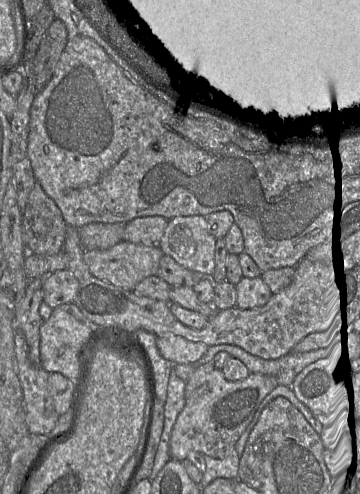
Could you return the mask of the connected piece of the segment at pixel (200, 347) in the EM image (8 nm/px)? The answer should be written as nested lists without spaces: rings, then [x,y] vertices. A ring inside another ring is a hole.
[[[157,336],[156,345],[160,354],[172,363],[195,364],[209,346],[202,342],[189,341],[181,336]]]

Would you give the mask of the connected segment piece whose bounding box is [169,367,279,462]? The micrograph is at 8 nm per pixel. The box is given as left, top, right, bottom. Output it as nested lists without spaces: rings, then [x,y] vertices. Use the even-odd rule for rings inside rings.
[[[215,368],[205,382],[186,399],[169,439],[171,459],[182,462],[191,451],[215,459],[224,459],[235,451],[235,446],[245,430],[252,431],[260,413],[261,403],[279,385],[278,380],[265,374],[253,374],[243,380],[228,381],[222,370]]]

